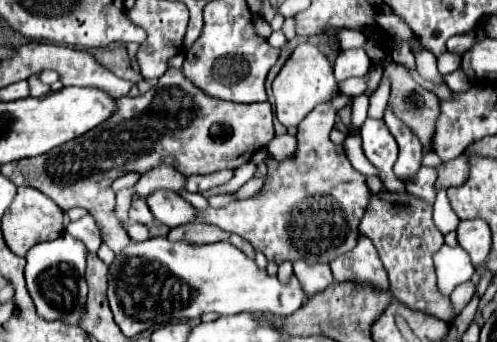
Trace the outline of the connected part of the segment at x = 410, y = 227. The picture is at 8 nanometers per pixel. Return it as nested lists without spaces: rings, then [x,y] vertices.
[[[379,192],[373,194],[359,230],[367,238],[371,238],[377,248],[377,254],[389,274],[391,298],[397,298],[409,308],[425,310],[427,314],[451,322],[457,314],[451,306],[451,300],[441,298],[433,270],[433,252],[443,246],[443,234],[435,228],[431,214],[433,206],[421,198],[417,200],[413,194]]]

